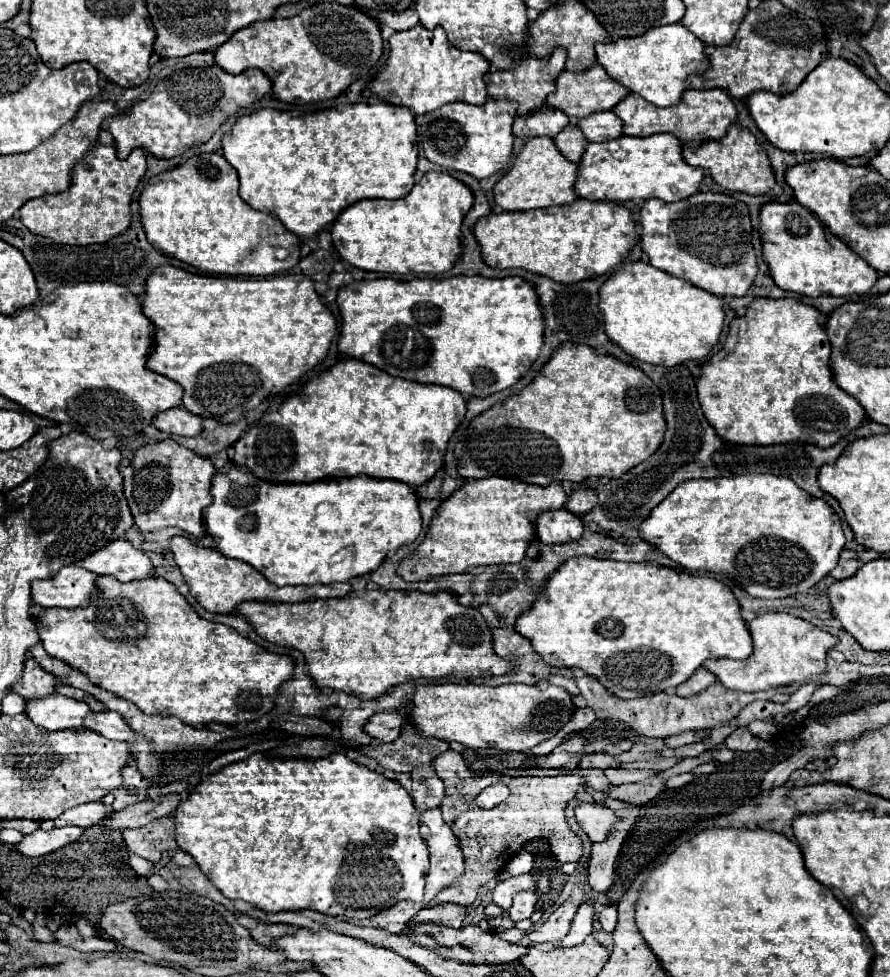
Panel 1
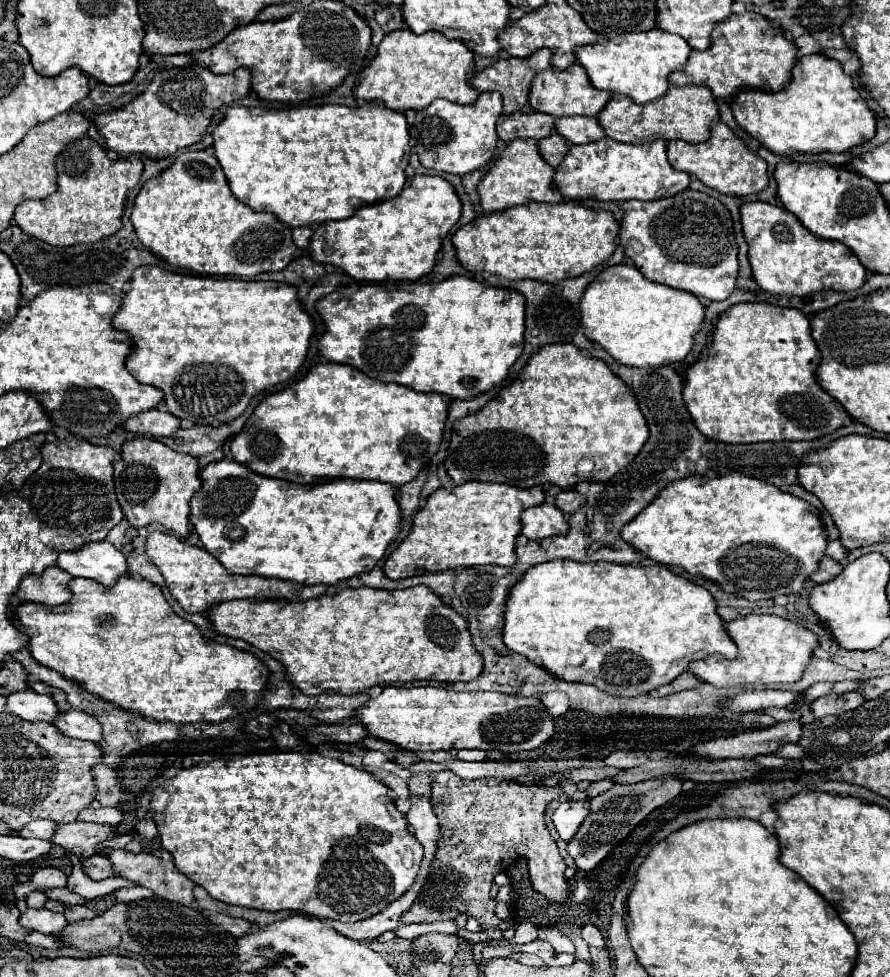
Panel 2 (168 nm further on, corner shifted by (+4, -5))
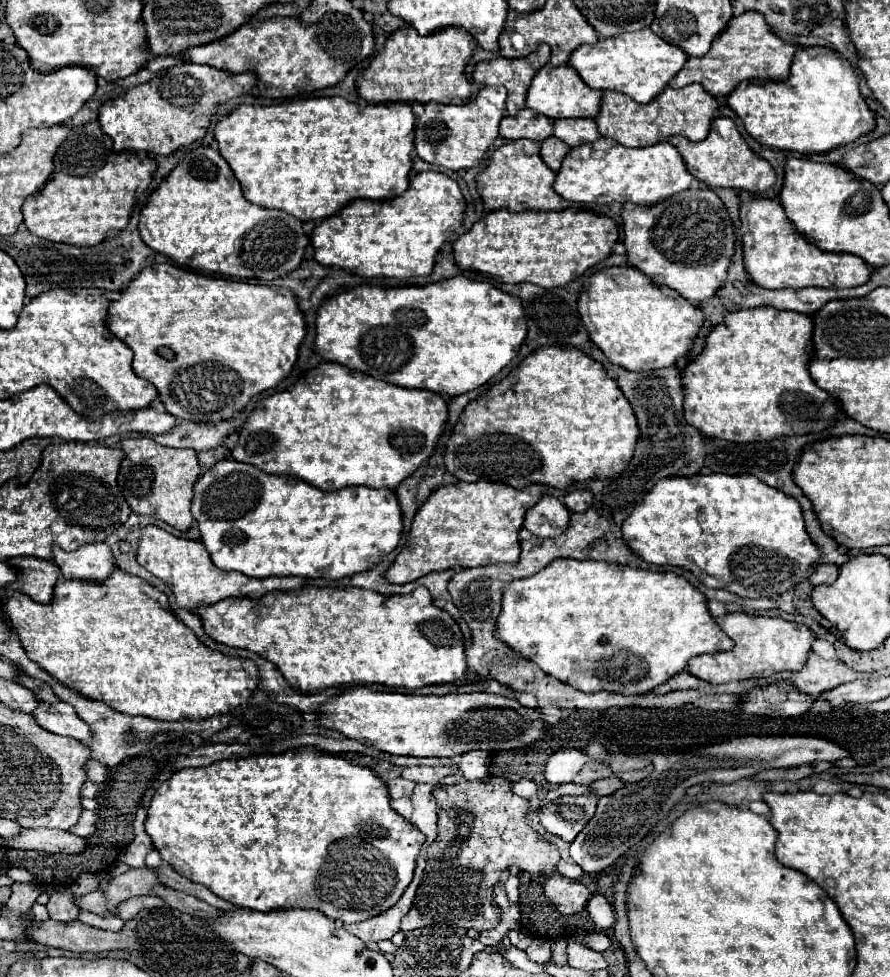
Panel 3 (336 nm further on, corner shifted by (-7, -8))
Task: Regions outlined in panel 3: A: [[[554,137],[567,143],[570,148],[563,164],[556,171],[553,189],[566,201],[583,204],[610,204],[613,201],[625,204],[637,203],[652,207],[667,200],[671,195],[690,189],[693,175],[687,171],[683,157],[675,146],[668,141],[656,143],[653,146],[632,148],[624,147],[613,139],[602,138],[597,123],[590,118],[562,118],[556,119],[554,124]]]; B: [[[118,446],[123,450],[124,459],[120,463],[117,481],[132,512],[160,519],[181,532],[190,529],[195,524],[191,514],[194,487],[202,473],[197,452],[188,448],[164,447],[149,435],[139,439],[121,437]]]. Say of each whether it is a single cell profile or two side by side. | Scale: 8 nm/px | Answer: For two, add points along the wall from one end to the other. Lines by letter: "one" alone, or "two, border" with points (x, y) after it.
A: two, border (601, 138), (585, 144), (570, 148)
B: one

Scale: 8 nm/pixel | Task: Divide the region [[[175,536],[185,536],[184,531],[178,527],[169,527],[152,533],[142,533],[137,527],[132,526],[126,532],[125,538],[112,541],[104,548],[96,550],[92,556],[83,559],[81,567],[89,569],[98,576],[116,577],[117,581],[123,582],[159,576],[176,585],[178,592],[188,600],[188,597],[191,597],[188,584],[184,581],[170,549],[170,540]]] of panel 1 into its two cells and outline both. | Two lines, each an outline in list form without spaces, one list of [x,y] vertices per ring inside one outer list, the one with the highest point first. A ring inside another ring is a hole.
[[[132,526],[126,532],[125,539],[133,547],[148,554],[155,567],[155,576],[171,581],[178,588],[178,592],[188,600],[188,597],[191,597],[188,584],[184,581],[170,549],[170,540],[175,536],[185,536],[184,531],[178,527],[169,527],[152,533],[142,533],[137,527]]]
[[[125,538],[110,542],[81,562],[81,567],[98,576],[116,577],[117,581],[135,581],[155,576],[155,567],[146,552],[133,547]]]

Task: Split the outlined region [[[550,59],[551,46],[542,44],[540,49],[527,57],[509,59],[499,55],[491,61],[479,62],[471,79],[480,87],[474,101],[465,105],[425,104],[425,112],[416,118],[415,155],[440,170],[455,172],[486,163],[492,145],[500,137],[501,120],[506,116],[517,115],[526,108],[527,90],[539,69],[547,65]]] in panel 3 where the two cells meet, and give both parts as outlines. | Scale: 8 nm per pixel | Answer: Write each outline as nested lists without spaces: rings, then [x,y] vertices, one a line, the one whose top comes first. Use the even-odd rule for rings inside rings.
[[[542,44],[540,49],[527,57],[509,59],[499,55],[491,61],[479,62],[471,81],[479,87],[502,86],[507,89],[507,114],[514,116],[526,108],[527,90],[539,69],[547,65],[550,59],[551,46],[546,44]]]
[[[482,86],[475,100],[465,105],[425,104],[425,112],[416,118],[415,155],[440,170],[455,172],[486,163],[492,145],[500,137],[501,120],[508,116],[507,96],[507,89],[502,86]]]

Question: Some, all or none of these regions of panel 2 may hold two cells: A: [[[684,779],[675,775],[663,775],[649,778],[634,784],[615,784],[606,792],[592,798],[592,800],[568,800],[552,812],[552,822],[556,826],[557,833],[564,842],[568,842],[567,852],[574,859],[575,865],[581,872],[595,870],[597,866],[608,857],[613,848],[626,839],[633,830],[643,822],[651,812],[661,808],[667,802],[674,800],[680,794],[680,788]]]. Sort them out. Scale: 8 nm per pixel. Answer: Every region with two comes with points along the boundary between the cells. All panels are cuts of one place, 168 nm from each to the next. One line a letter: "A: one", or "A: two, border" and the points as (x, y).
A: two, border (590, 800), (587, 816), (568, 842)

